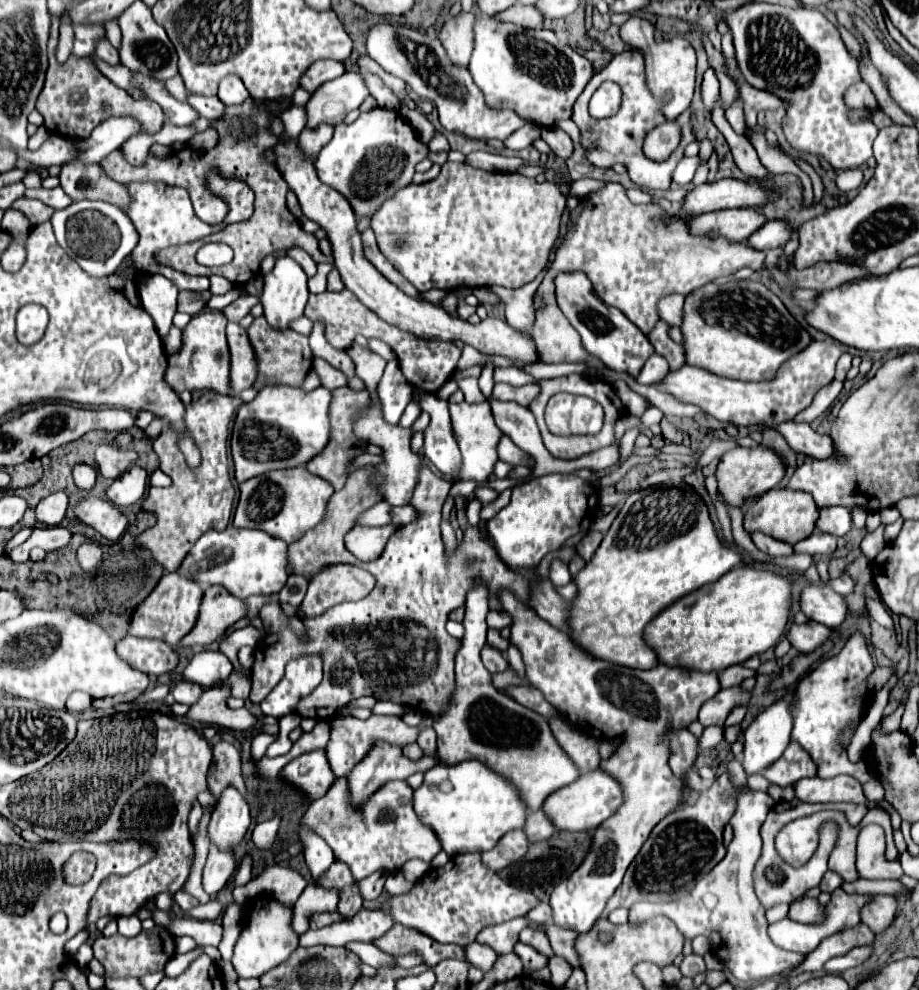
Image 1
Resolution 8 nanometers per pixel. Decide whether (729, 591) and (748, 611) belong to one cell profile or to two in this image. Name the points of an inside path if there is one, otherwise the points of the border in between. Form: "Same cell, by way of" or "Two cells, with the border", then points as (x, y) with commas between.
Same cell, by way of (736, 602)

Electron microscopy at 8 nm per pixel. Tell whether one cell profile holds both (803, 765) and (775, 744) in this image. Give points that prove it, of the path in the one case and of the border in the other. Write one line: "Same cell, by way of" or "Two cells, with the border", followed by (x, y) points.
Two cells, with the border (763, 774), (769, 766), (772, 766), (772, 763), (775, 763), (784, 754), (791, 738)

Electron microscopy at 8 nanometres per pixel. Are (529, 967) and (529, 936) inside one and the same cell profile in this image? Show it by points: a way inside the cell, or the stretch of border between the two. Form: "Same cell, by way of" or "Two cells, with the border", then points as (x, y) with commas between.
Two cells, with the border (519, 941), (525, 943), (526, 945), (531, 945), (532, 947), (535, 947), (541, 954), (547, 955), (549, 958)

